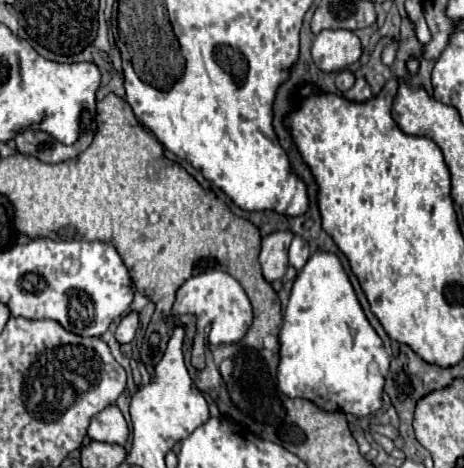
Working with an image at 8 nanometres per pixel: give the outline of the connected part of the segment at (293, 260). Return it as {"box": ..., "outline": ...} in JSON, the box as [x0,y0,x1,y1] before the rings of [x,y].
{"box":[290,235,310,269],"outline":[[[294,235],[292,245],[290,245],[290,265],[294,265],[296,269],[302,269],[308,257],[310,257],[310,247],[306,239],[302,239],[300,235]]]}

